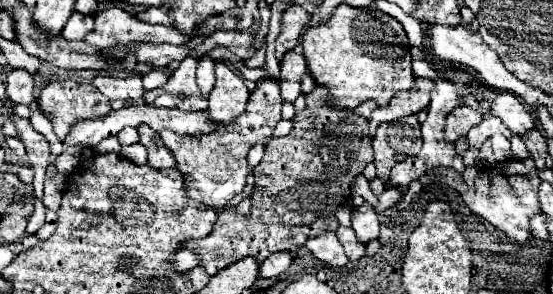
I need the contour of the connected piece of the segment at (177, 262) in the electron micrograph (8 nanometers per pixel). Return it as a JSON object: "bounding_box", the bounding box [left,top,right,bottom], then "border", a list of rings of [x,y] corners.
{"bounding_box":[169,251,197,271],"border":[[[177,251],[173,253],[173,259],[169,261],[173,271],[189,271],[193,267],[197,267],[197,257],[191,251]]]}

